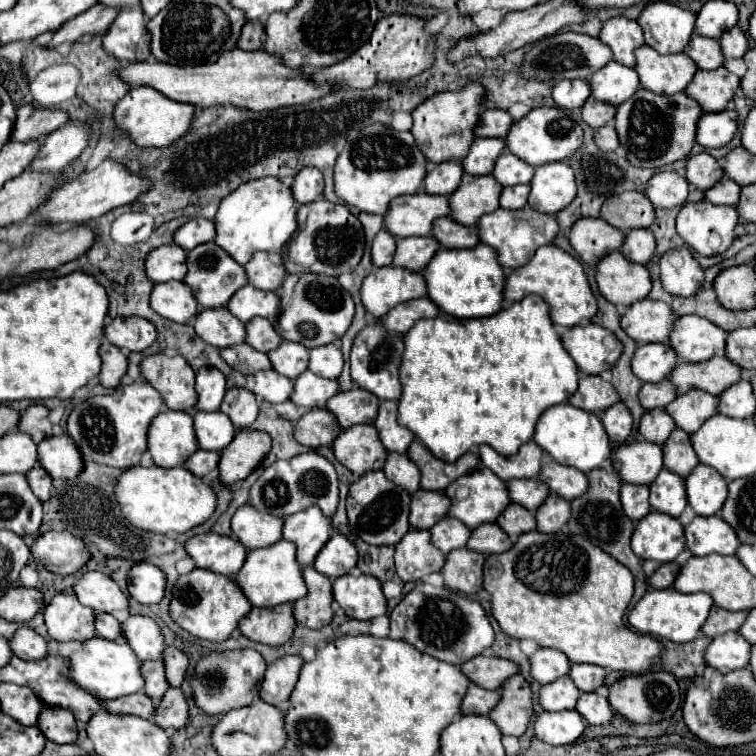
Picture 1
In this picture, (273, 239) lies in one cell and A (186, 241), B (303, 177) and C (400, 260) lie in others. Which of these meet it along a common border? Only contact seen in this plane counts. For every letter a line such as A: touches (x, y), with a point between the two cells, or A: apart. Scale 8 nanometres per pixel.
A: touches (214, 229)
B: touches (293, 197)
C: apart

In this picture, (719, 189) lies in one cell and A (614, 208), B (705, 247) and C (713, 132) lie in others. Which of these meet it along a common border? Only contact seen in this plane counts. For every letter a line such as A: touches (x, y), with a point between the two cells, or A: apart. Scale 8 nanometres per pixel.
A: apart
B: touches (718, 204)
C: apart

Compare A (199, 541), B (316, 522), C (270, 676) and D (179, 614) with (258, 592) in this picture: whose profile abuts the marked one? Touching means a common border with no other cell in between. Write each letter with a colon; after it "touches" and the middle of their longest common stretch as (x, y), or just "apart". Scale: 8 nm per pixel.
A: touches (242, 564)
B: touches (295, 551)
C: apart
D: touches (242, 593)

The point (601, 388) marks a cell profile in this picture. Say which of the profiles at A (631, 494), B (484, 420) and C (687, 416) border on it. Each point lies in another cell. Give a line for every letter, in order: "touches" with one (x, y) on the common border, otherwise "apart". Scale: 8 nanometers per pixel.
A: apart
B: touches (574, 390)
C: apart

